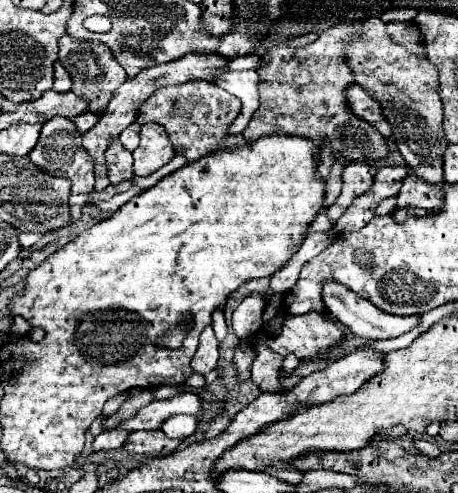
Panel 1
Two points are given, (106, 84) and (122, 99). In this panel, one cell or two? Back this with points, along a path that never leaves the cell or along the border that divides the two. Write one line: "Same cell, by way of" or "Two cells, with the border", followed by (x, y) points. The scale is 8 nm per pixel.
Two cells, with the border (99, 116), (107, 109), (115, 90), (128, 79)

